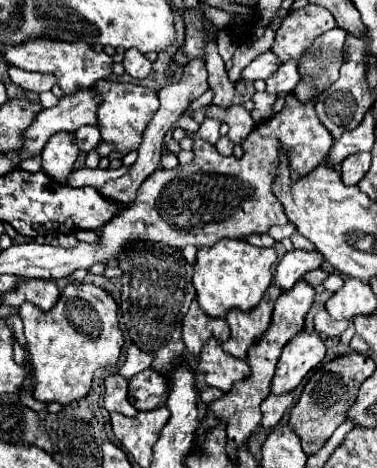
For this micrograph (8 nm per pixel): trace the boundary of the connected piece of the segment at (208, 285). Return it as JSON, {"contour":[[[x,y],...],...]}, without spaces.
{"contour":[[[221,239],[217,241],[213,247],[201,247],[197,251],[197,261],[193,265],[193,285],[197,289],[197,301],[201,305],[201,309],[209,315],[209,317],[225,317],[231,309],[241,309],[241,311],[249,311],[253,309],[253,305],[257,305],[257,301],[261,301],[265,289],[271,285],[273,281],[273,265],[277,261],[277,251],[275,249],[261,249],[255,247],[251,243],[247,243],[245,239]]]}

